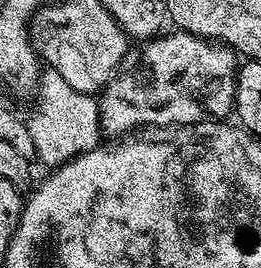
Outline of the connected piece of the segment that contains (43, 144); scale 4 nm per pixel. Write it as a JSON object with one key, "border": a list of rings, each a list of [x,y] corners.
{"border":[[[48,68],[41,73],[37,83],[37,98],[34,112],[26,123],[38,160],[41,159],[49,168],[57,168],[99,147],[102,129],[99,103],[93,95],[74,90],[57,71]]]}

